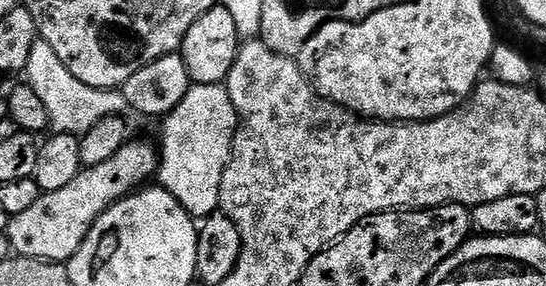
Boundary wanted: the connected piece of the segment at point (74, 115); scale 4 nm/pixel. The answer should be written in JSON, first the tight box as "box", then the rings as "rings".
{"box":[24,40,126,134],"rings":[[[38,40],[31,44],[31,56],[27,56],[27,68],[24,81],[33,89],[35,96],[43,100],[43,108],[49,113],[49,130],[54,134],[85,134],[99,120],[106,116],[117,116],[126,109],[125,96],[120,89],[100,90],[91,88],[91,84],[83,84],[83,80],[75,80],[71,72],[67,72],[67,64],[59,60],[55,48],[51,44]]]}

